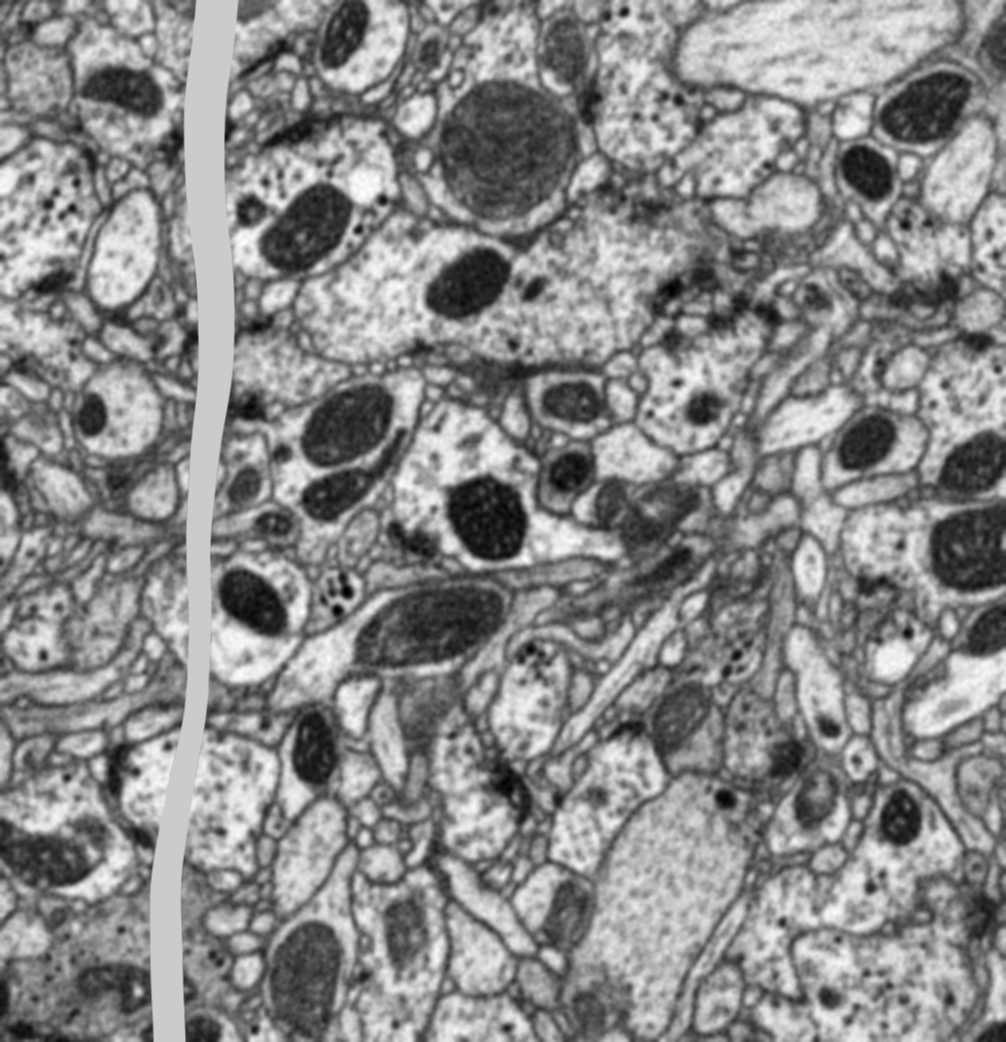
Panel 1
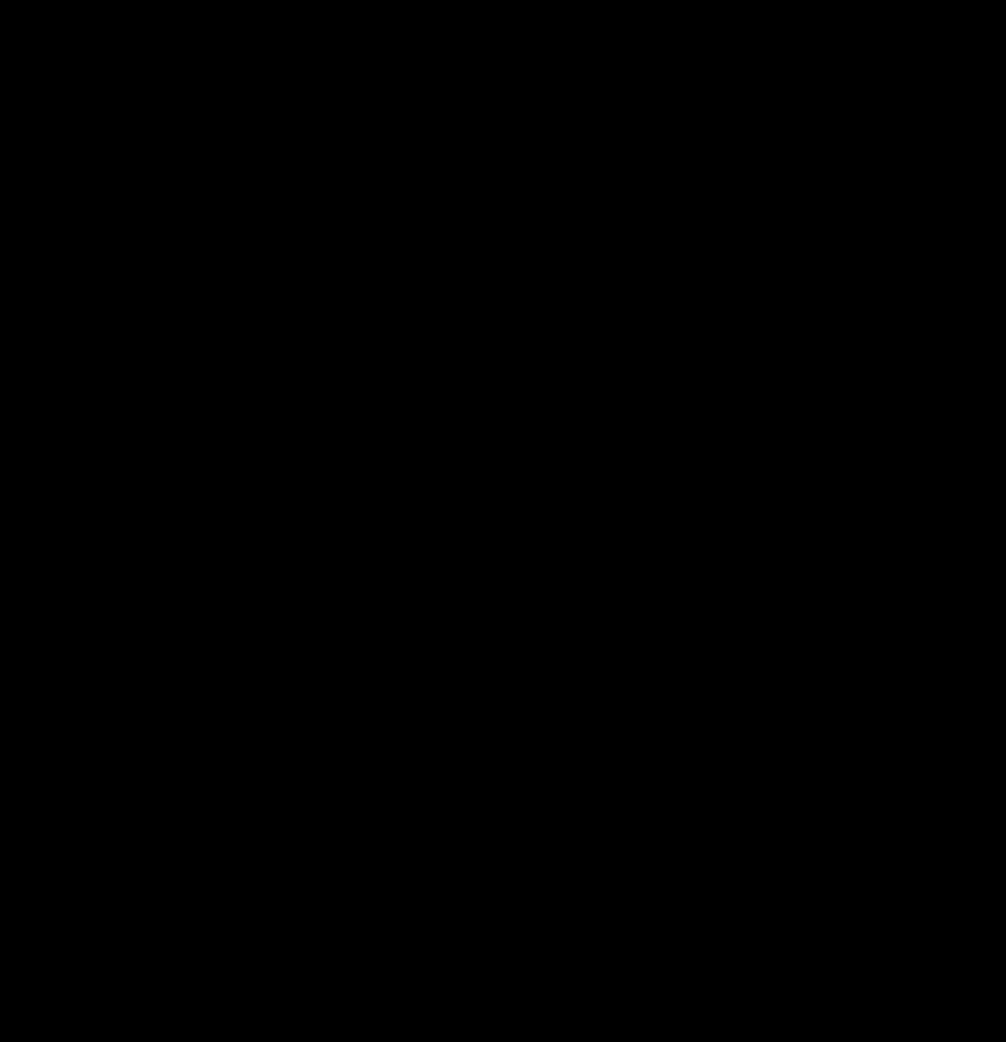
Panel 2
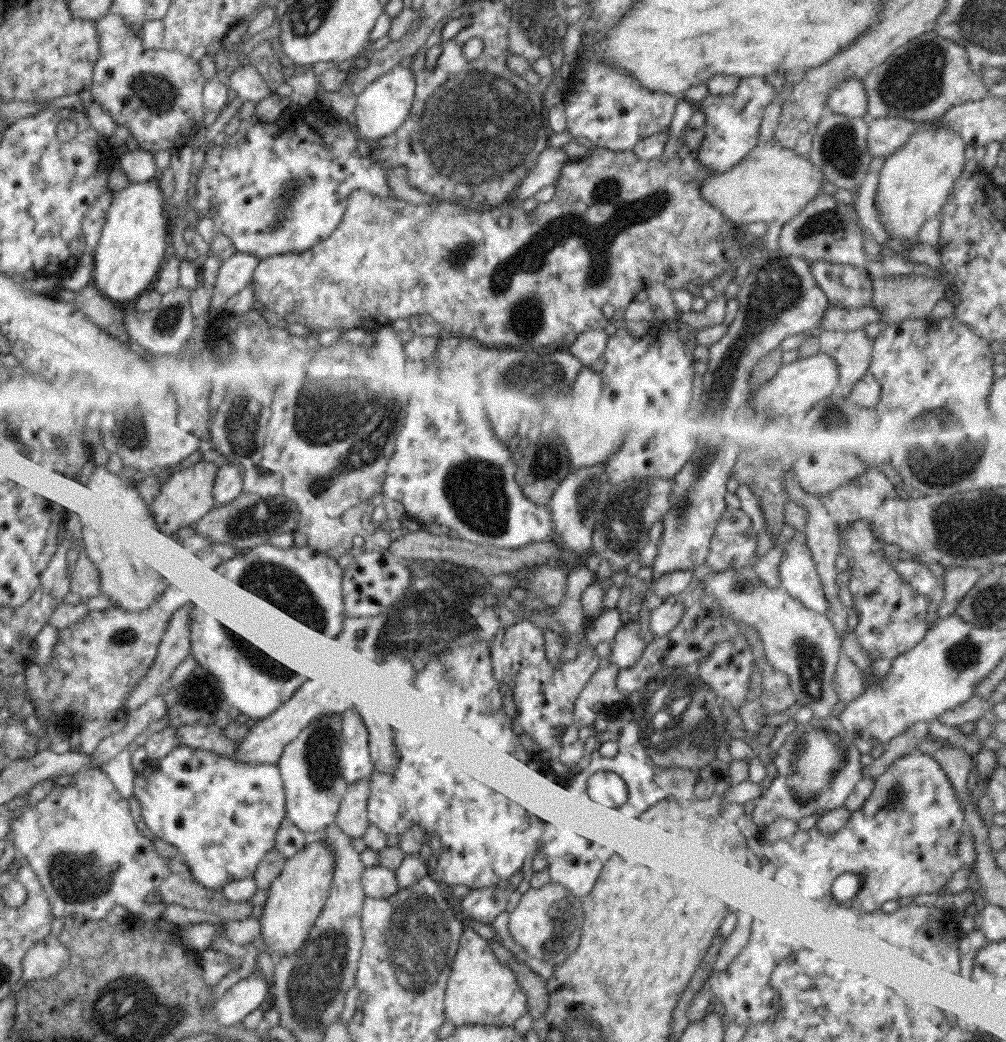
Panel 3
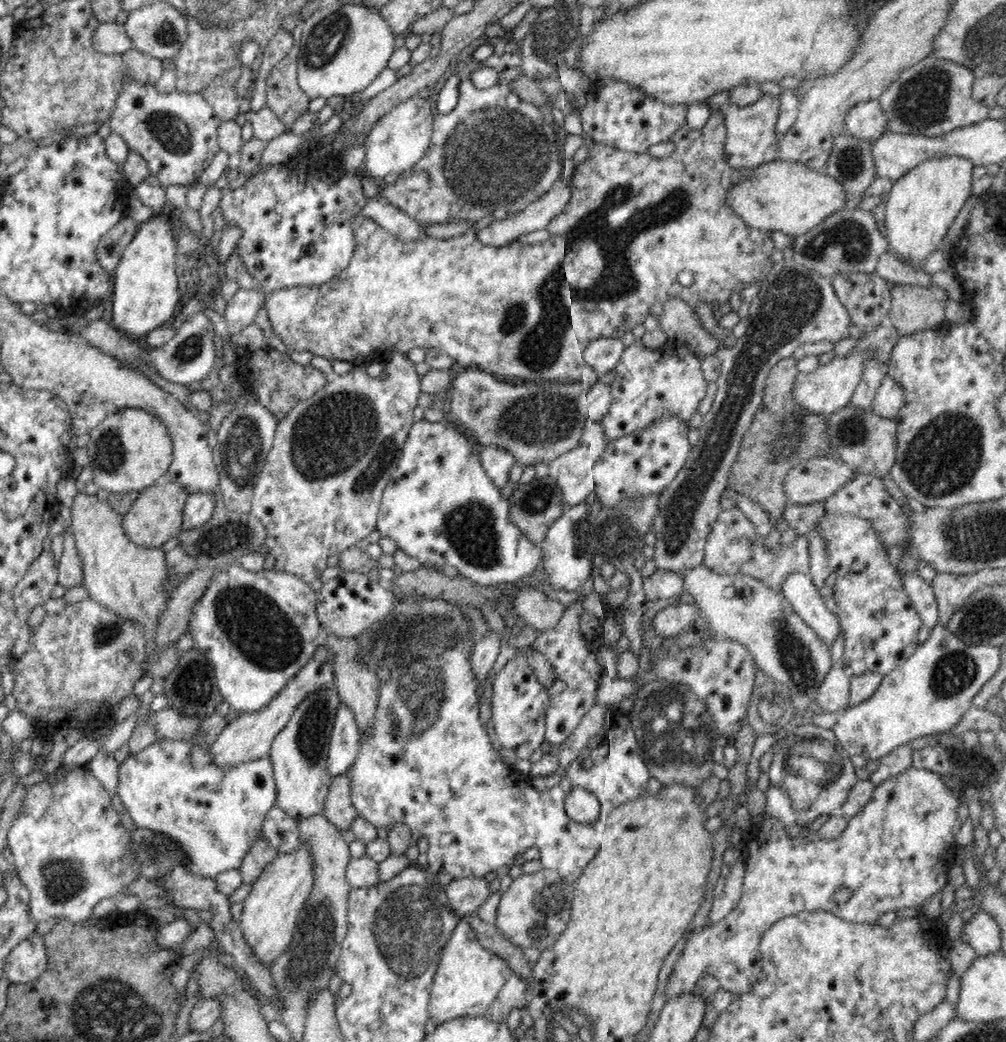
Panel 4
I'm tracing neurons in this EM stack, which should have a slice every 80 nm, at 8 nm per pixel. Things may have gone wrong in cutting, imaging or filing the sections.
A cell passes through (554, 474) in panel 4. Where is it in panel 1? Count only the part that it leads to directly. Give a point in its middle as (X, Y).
(625, 453)

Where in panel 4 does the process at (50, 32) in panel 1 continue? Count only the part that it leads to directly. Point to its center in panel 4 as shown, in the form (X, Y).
(112, 37)

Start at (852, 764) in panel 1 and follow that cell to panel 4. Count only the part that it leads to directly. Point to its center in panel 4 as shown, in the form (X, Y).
(928, 695)

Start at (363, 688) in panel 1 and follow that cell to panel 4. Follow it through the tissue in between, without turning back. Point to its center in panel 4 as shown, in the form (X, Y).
(345, 744)

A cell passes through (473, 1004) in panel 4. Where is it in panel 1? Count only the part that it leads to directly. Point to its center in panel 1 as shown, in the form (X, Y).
(478, 962)

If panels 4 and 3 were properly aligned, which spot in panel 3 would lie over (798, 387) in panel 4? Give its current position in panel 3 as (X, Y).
(784, 382)

